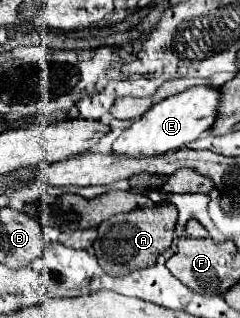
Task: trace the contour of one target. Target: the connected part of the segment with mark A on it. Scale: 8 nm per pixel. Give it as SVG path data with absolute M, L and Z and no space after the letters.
M171 203L137 209L131 213L115 215L113 219L99 225L99 237L95 241L95 253L103 271L111 277L129 275L131 271L153 267L157 257L167 251L175 239L177 225L177 209Z

